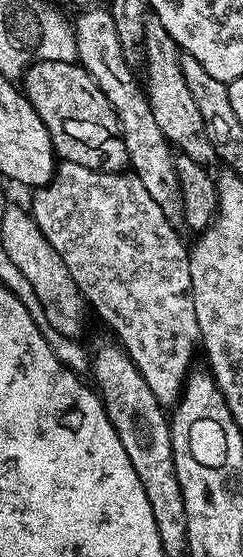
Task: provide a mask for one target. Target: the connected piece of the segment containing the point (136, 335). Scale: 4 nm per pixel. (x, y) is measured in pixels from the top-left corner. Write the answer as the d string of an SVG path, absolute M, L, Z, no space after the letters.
M64 160L56 167L50 182L43 185L42 188L34 189L32 196L35 197L32 198L31 204L29 203L31 217L35 219L41 234L45 234L45 238L51 243L53 250L57 250L57 254L61 254L61 262L65 262L73 282L77 282L84 301L93 309L94 315L96 312L115 331L116 337L114 336L114 339L127 351L129 358L137 366L141 378L145 378L145 382L149 382L149 390L153 390L157 402L164 406L174 405L185 387L189 373L192 371L193 365L191 363L195 360L195 351L198 353L201 348L197 310L193 310L193 298L191 297L189 248L186 243L183 245L182 238L175 233L178 232L176 225L167 221L161 206L157 206L157 202L153 202L149 190L145 190L145 186L141 186L141 178L137 178L134 172L130 170L102 172L89 166L77 166L77 162Z

